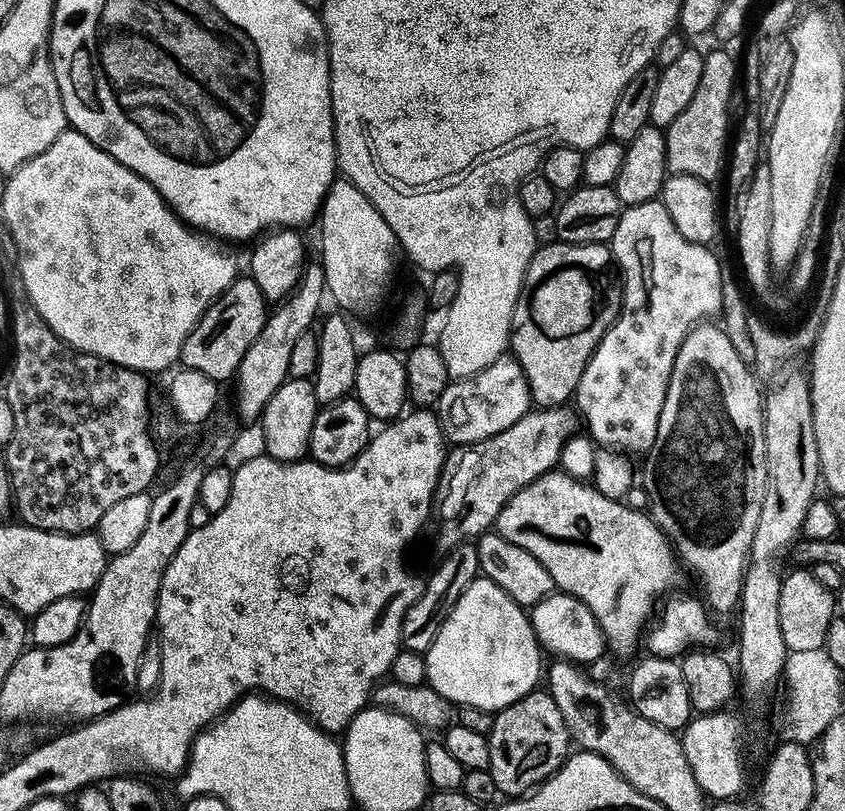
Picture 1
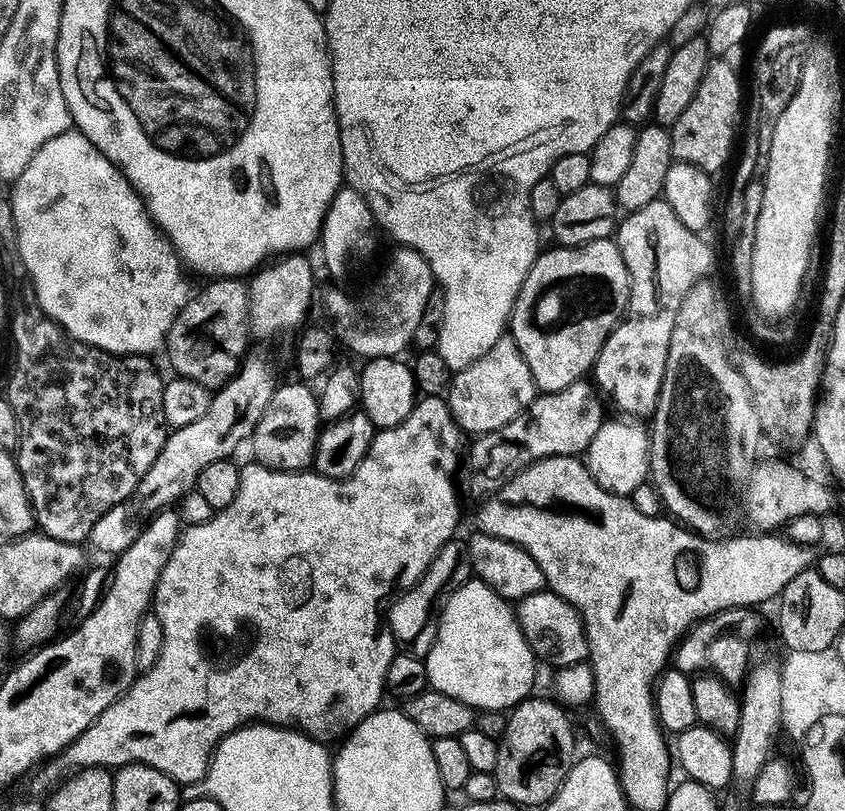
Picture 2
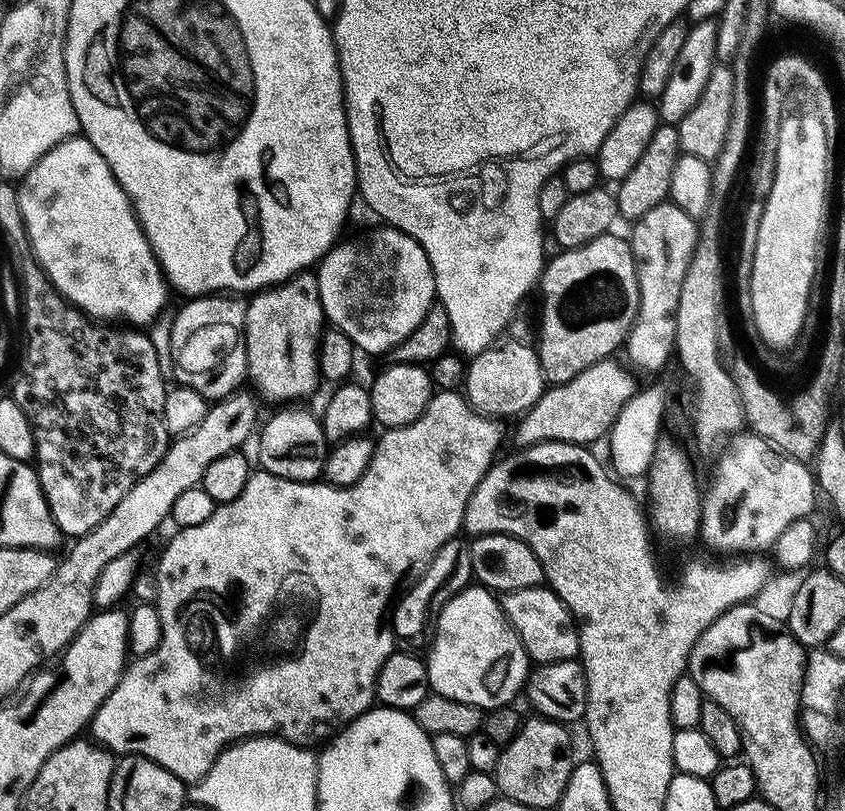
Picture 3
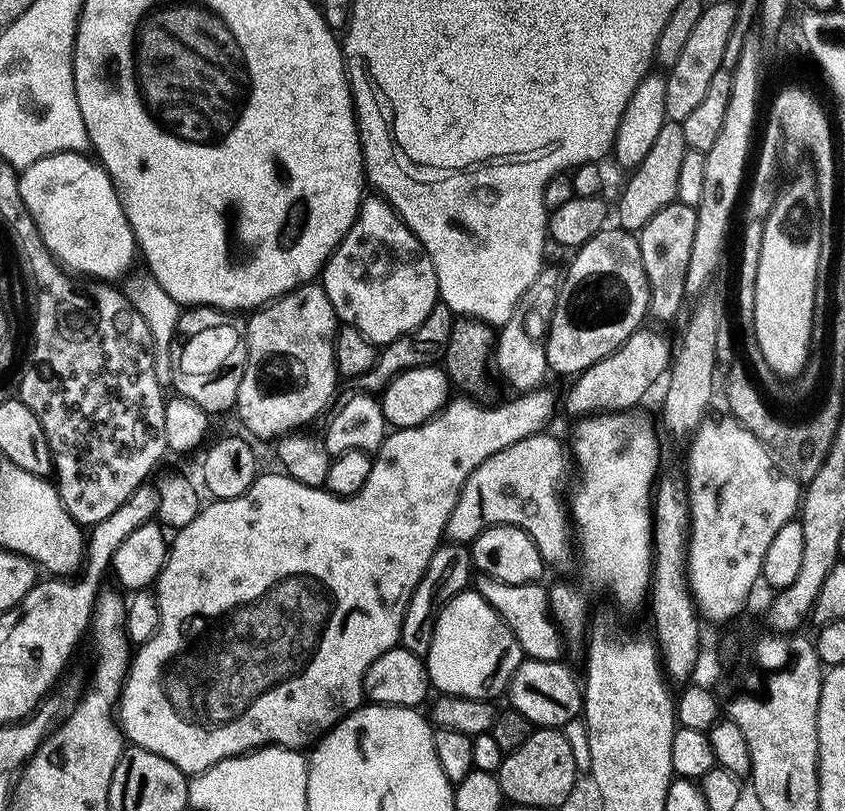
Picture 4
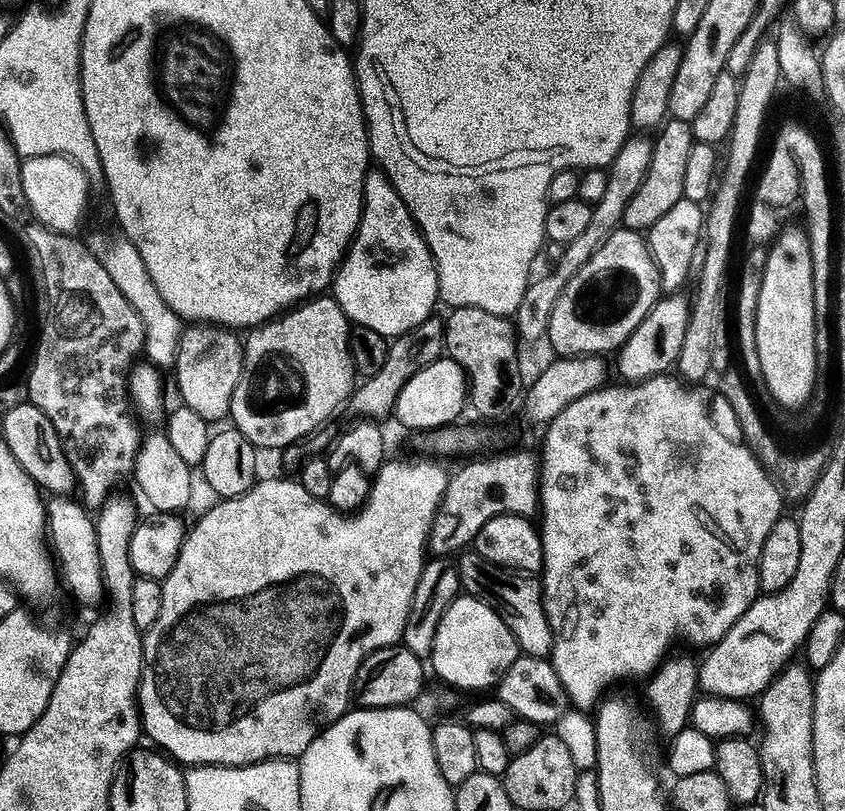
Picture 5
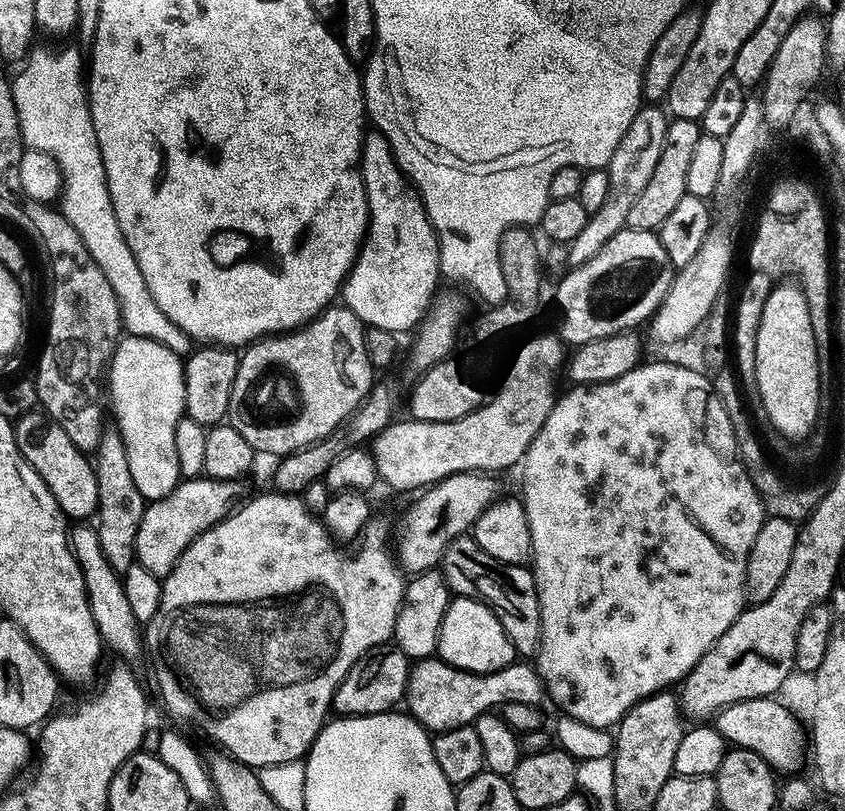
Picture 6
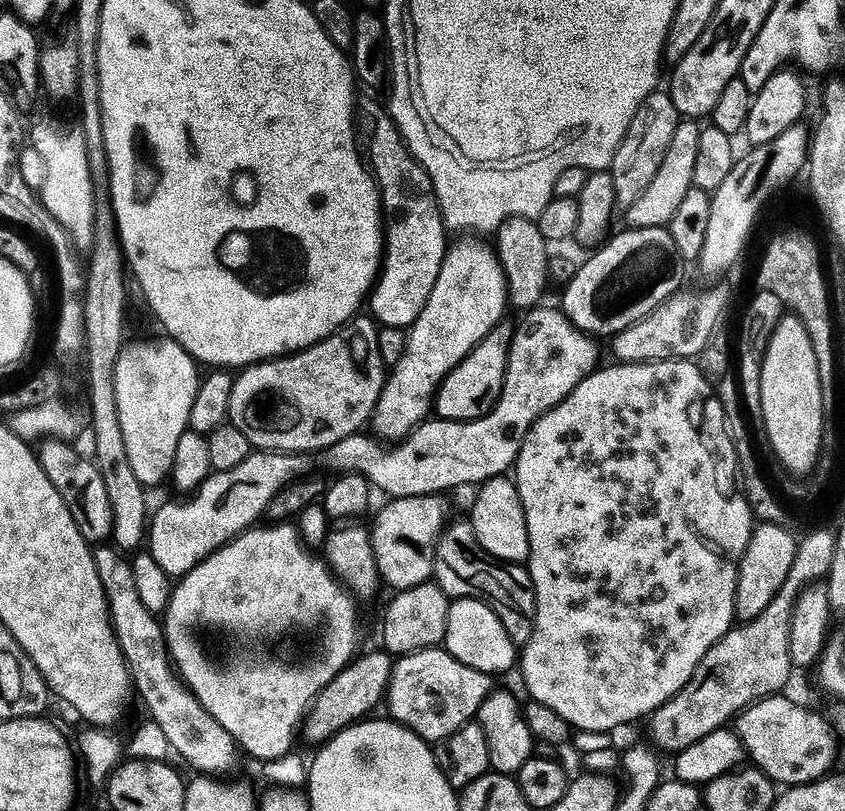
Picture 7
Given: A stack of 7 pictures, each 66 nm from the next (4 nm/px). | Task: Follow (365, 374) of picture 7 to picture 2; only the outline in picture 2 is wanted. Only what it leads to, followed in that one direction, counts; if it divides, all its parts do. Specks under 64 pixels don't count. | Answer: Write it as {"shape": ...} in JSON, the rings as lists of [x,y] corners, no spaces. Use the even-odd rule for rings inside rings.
{"shape":[[[293,254],[269,263],[250,280],[250,332],[260,340],[276,340],[279,336],[299,333],[309,323],[308,311],[316,296],[316,272],[309,257]]]}

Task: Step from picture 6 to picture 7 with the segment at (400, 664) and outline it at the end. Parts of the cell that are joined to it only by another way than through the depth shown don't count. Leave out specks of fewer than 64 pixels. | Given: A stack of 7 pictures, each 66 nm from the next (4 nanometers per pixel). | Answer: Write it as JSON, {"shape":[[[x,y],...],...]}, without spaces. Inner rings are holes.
{"shape":[[[383,650],[368,652],[357,655],[348,667],[343,668],[322,690],[315,703],[312,704],[312,711],[308,713],[302,729],[303,739],[308,739],[315,746],[323,746],[333,740],[342,730],[346,730],[351,724],[359,724],[361,720],[369,719],[376,707],[385,703],[390,678],[392,677],[393,657]]]}

